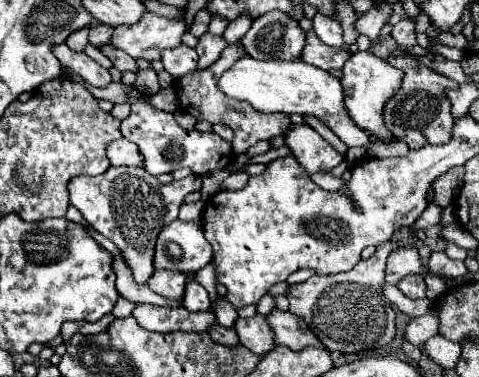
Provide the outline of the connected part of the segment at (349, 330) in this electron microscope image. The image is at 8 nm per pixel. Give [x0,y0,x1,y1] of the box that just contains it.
[289,241,401,353]

